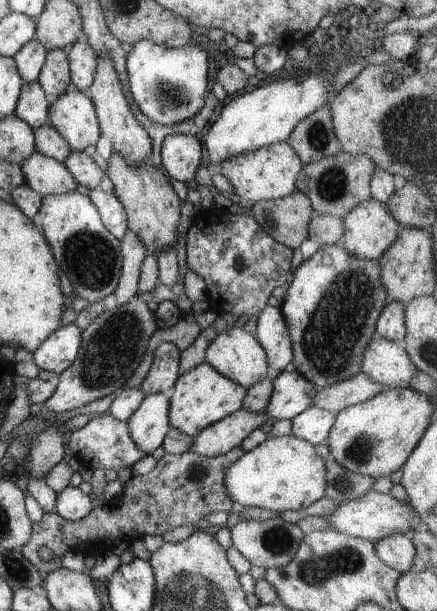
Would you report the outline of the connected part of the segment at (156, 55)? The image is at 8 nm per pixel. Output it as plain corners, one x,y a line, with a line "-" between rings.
147,39
139,41
128,53
126,62
127,80
130,84
131,96
139,107
138,114
143,113
148,119
160,125
181,124
187,119
192,119
205,106
209,94
208,65
206,52
198,46
188,45
180,49
170,49

